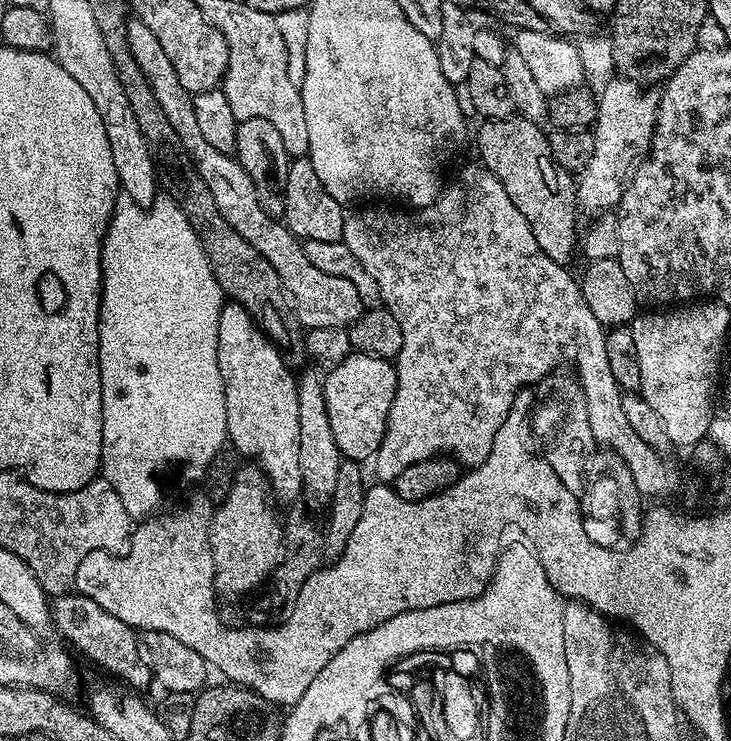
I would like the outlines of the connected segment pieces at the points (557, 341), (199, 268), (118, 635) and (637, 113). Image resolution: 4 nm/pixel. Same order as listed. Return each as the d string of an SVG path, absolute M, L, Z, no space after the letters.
M475 163L466 165L461 170L460 177L449 188L447 185L441 191L440 197L430 206L415 210L397 210L392 206L364 206L361 207L364 208L361 212L349 211L344 217L343 244L350 250L350 254L354 254L354 258L358 258L358 262L362 262L362 266L366 266L366 270L370 270L370 278L374 278L374 282L378 282L383 307L387 308L390 314L394 314L394 318L398 318L398 326L402 326L402 350L394 361L396 393L394 402L390 406L388 425L386 434L382 438L382 446L376 451L374 457L375 479L380 482L394 482L398 478L398 474L402 474L402 470L406 470L406 466L414 466L414 462L431 460L441 454L447 454L454 458L457 464L468 470L484 464L492 452L494 438L498 434L502 422L506 422L506 418L510 414L510 406L516 395L523 388L536 386L543 376L551 377L557 371L555 368L565 360L566 363L576 367L574 375L580 381L584 391L586 406L590 414L590 430L594 430L597 445L601 449L618 454L622 458L627 475L635 482L636 488L644 489L651 498L658 498L659 490L669 484L666 469L669 461L661 453L646 446L646 442L642 442L642 438L638 438L637 432L630 427L630 422L626 419L626 414L622 410L622 390L618 386L618 382L614 382L614 373L611 372L610 362L606 358L605 325L600 324L598 318L594 318L593 311L584 301L577 277L575 275L572 277L565 265L554 262L554 258L546 258L546 254L542 254L542 246L538 246L526 218L522 218L518 206L514 206L514 202L510 202L510 194L506 194L506 186L502 186L502 182L498 182L498 178L490 169L484 167L483 163Z
M167 194L157 195L153 204L147 207L138 205L133 200L120 198L112 211L112 221L104 232L104 244L100 248L100 381L102 382L102 454L100 467L103 479L114 486L115 493L122 500L122 506L130 518L147 518L157 511L160 499L164 496L164 484L160 479L171 468L181 468L188 480L203 477L212 464L212 459L228 440L226 426L226 394L222 374L218 370L218 318L223 310L226 297L210 270L210 262L194 234L194 226L186 222L186 214Z
M65 594L55 597L50 604L50 624L54 629L57 628L82 655L88 660L93 660L100 668L105 668L112 676L117 676L120 680L125 680L129 684L129 689L140 690L136 688L153 687L154 677L152 669L148 667L147 659L142 658L142 648L138 643L137 633L126 622L114 618L114 614L102 610L98 602L79 594Z
M615 78L598 92L598 114L591 129L594 138L594 158L590 166L579 173L575 181L576 203L579 211L603 213L619 205L626 181L652 147L652 135L656 125L657 93L635 80Z

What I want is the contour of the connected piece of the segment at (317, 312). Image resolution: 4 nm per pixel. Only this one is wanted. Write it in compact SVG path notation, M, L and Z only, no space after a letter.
M135 18L128 22L128 39L126 49L132 55L138 71L144 75L147 91L154 98L158 98L158 106L162 106L162 114L170 121L170 127L174 134L178 134L180 148L192 160L192 165L202 174L202 182L210 186L210 194L214 194L214 203L218 210L222 210L222 218L278 270L278 278L282 278L282 286L288 292L288 299L296 307L296 313L300 315L300 323L305 329L318 326L334 326L335 328L347 328L359 318L366 306L358 294L358 290L346 278L334 278L334 274L322 274L306 258L304 245L288 225L281 222L275 216L268 216L266 210L262 210L262 202L258 202L258 194L250 174L240 165L235 155L218 150L210 146L210 141L202 135L202 129L198 127L198 117L194 115L193 93L178 82L178 70L174 70L174 62L162 50L158 38L146 27L146 22Z

